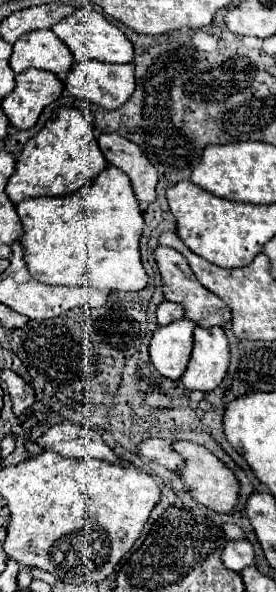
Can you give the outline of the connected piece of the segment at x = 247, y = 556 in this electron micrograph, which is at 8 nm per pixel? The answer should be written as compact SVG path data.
M228 540L226 548L222 550L222 562L226 568L234 572L242 572L246 566L254 566L254 550L252 544L242 540Z

